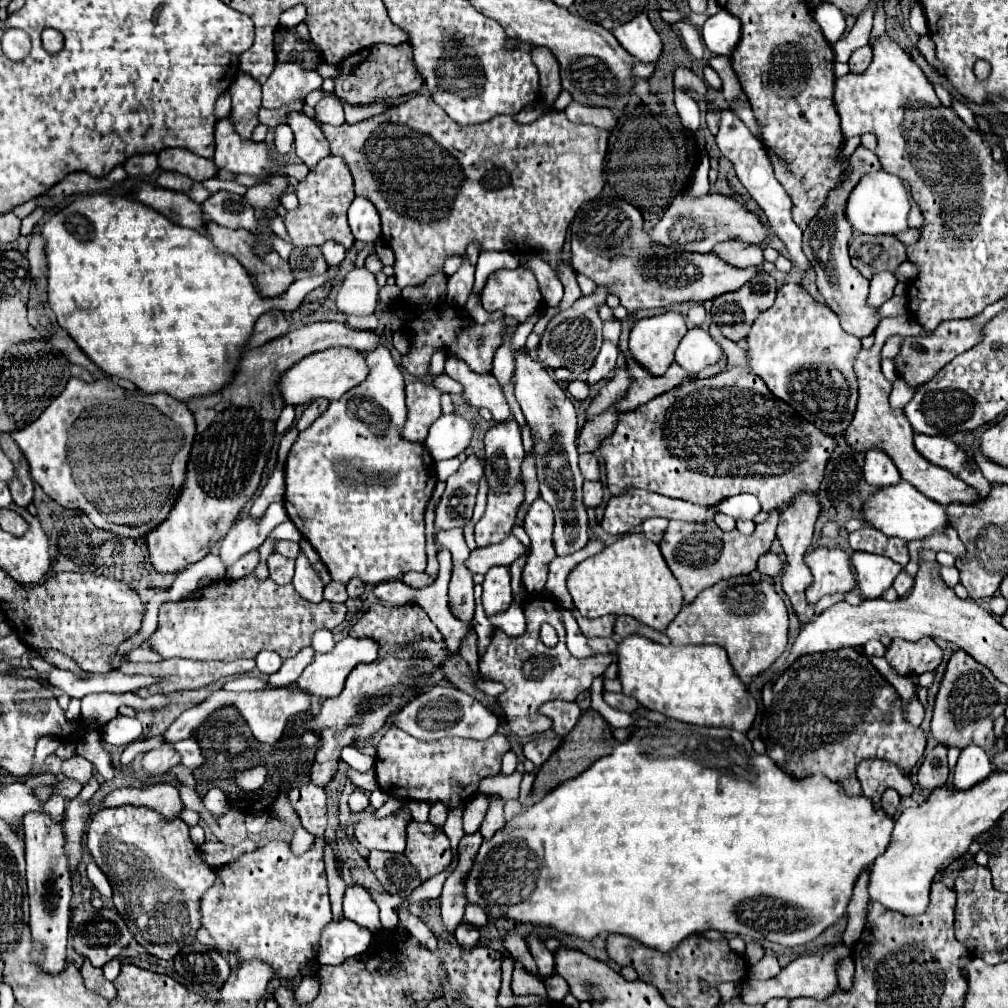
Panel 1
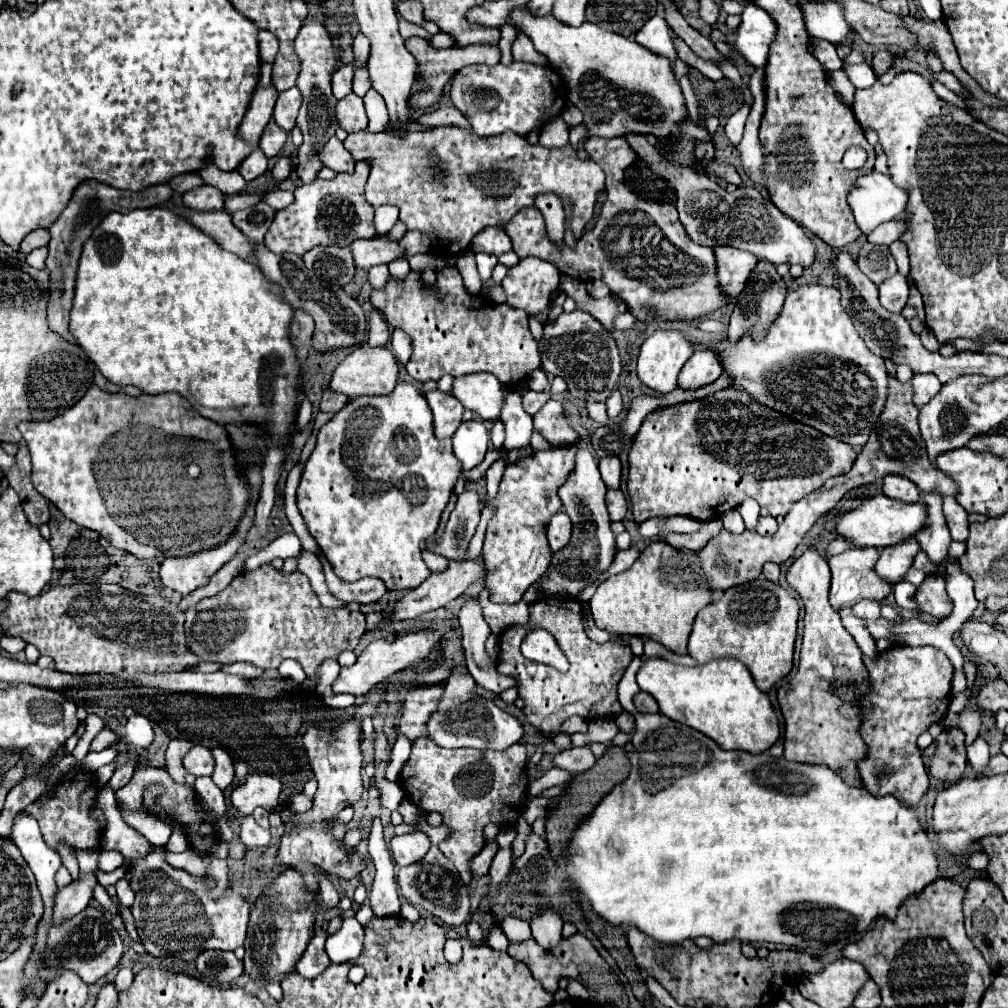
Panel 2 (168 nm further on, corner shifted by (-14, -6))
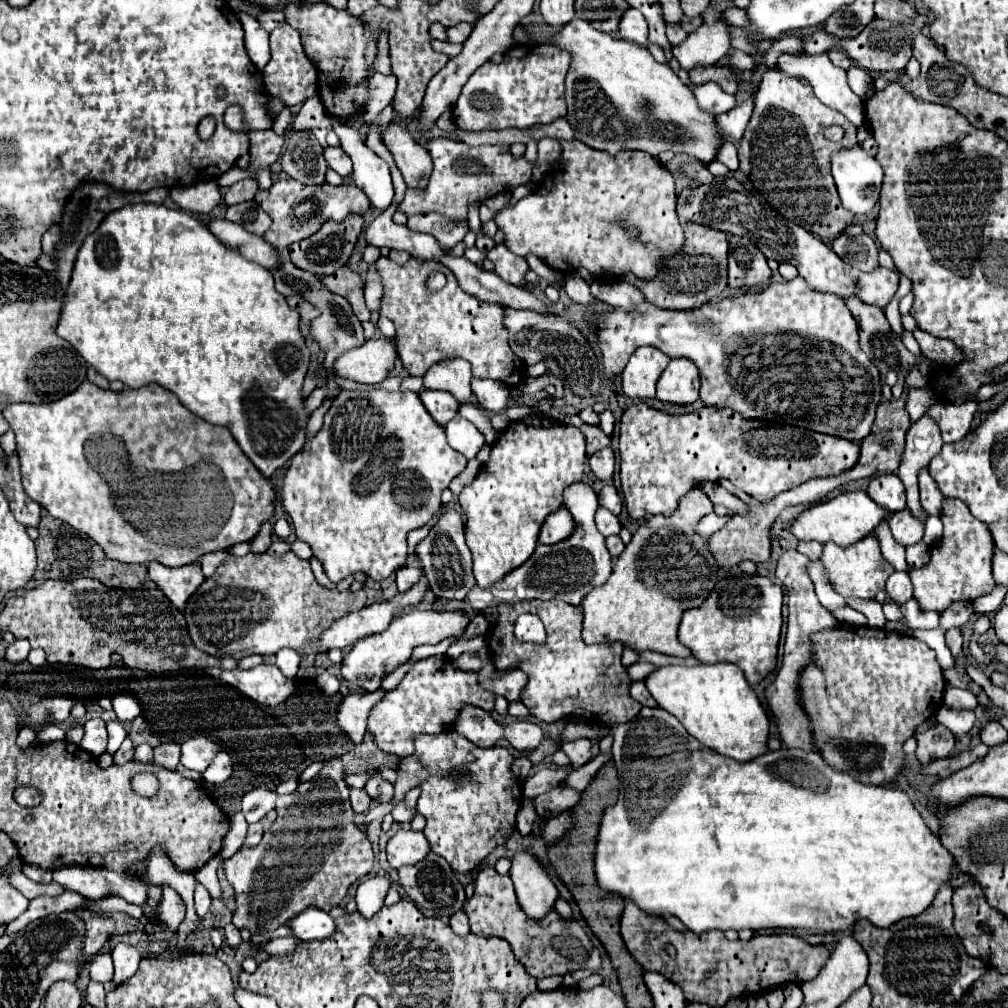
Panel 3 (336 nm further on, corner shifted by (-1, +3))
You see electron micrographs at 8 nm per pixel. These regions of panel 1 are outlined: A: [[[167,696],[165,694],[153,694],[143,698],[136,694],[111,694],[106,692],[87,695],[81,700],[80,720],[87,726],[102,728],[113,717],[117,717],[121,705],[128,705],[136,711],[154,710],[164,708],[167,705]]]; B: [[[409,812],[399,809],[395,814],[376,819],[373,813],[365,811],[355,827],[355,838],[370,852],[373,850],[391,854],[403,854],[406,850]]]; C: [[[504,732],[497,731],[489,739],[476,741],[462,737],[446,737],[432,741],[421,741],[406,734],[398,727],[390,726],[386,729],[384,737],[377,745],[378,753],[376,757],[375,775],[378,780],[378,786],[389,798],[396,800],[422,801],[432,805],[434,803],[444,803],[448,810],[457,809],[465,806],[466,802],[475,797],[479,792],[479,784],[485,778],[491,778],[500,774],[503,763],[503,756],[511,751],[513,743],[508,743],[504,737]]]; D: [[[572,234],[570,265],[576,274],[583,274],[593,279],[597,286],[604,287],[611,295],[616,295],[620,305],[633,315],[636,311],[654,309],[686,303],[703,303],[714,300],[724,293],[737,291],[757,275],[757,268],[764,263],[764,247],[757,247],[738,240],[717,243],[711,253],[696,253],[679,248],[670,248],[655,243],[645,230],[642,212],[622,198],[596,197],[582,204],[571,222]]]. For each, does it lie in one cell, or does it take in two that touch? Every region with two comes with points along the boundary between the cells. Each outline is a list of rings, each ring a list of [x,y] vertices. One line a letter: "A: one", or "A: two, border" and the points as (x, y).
A: one
B: one
C: one
D: two, border (712, 253), (732, 266), (739, 268), (753, 266), (756, 268)

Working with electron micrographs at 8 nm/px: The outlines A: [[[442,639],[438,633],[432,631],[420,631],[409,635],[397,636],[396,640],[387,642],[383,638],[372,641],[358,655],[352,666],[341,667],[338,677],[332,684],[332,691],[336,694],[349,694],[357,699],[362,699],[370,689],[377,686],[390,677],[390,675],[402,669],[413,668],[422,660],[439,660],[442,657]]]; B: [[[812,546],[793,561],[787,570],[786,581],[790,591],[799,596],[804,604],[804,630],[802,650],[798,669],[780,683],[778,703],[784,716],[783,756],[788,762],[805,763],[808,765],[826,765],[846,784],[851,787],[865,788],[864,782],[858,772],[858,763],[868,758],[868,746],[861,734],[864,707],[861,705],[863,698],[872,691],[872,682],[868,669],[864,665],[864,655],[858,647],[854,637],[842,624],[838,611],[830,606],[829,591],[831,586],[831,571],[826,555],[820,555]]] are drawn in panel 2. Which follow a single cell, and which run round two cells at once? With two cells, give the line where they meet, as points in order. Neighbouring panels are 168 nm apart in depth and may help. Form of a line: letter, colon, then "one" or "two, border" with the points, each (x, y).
A: one
B: one

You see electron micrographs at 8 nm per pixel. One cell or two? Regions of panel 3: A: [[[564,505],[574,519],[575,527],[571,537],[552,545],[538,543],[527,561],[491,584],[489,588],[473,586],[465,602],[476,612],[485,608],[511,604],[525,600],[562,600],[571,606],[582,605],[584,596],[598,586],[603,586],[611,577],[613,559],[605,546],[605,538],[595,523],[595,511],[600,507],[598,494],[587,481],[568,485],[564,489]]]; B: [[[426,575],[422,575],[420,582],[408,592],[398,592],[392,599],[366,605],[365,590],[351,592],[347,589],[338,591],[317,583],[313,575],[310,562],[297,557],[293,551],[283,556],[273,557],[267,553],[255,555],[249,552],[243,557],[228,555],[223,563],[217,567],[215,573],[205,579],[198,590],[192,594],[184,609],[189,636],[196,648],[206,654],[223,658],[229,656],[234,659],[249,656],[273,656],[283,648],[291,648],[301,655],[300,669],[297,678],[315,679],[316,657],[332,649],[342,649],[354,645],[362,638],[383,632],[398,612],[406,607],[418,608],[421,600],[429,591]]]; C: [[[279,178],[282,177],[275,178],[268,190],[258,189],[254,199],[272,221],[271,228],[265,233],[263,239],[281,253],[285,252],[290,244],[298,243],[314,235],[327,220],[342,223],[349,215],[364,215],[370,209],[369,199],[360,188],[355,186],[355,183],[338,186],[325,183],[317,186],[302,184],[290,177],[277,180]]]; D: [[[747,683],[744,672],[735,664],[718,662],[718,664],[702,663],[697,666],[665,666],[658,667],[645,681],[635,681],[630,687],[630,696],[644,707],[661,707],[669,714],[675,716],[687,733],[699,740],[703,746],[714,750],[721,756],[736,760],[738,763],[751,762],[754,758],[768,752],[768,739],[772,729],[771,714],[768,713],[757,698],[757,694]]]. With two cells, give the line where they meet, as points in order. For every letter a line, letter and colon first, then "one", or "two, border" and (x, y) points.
A: one
B: two, border (366, 605), (336, 619), (317, 638), (305, 645), (301, 655)
C: one
D: two, border (645, 681), (648, 692), (658, 706)

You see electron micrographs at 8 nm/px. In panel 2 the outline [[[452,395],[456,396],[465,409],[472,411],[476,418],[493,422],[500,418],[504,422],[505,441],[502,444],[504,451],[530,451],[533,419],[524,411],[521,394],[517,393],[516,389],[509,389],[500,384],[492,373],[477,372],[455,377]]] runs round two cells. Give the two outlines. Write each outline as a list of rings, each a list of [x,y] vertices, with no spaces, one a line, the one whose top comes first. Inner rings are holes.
[[[477,372],[455,377],[452,395],[476,418],[496,422],[509,390],[492,373]]]
[[[510,389],[499,417],[505,425],[504,451],[530,451],[533,419],[522,405],[521,394],[516,389]]]

